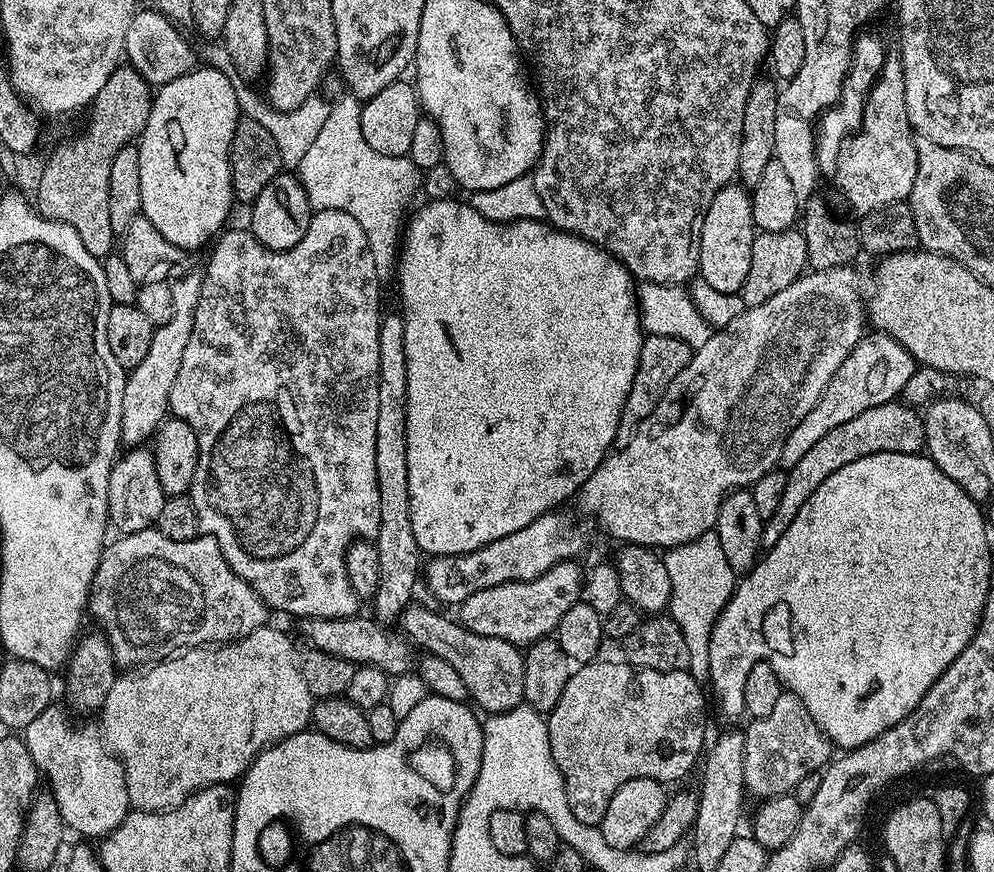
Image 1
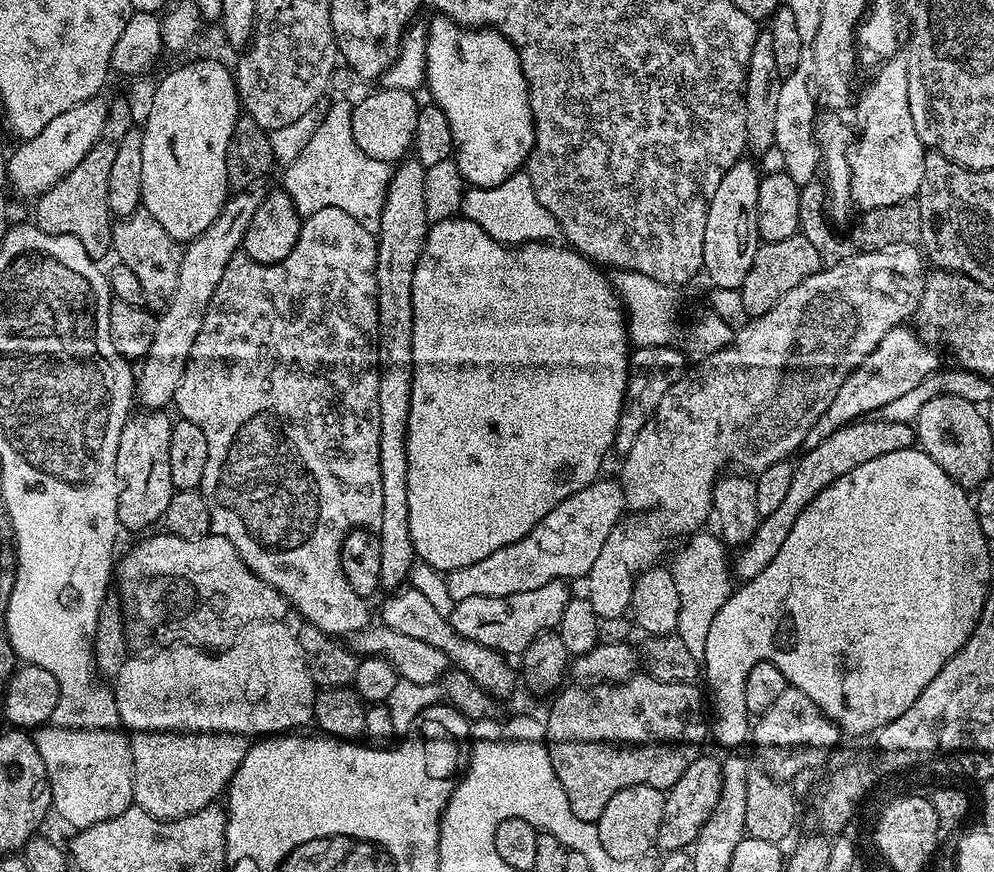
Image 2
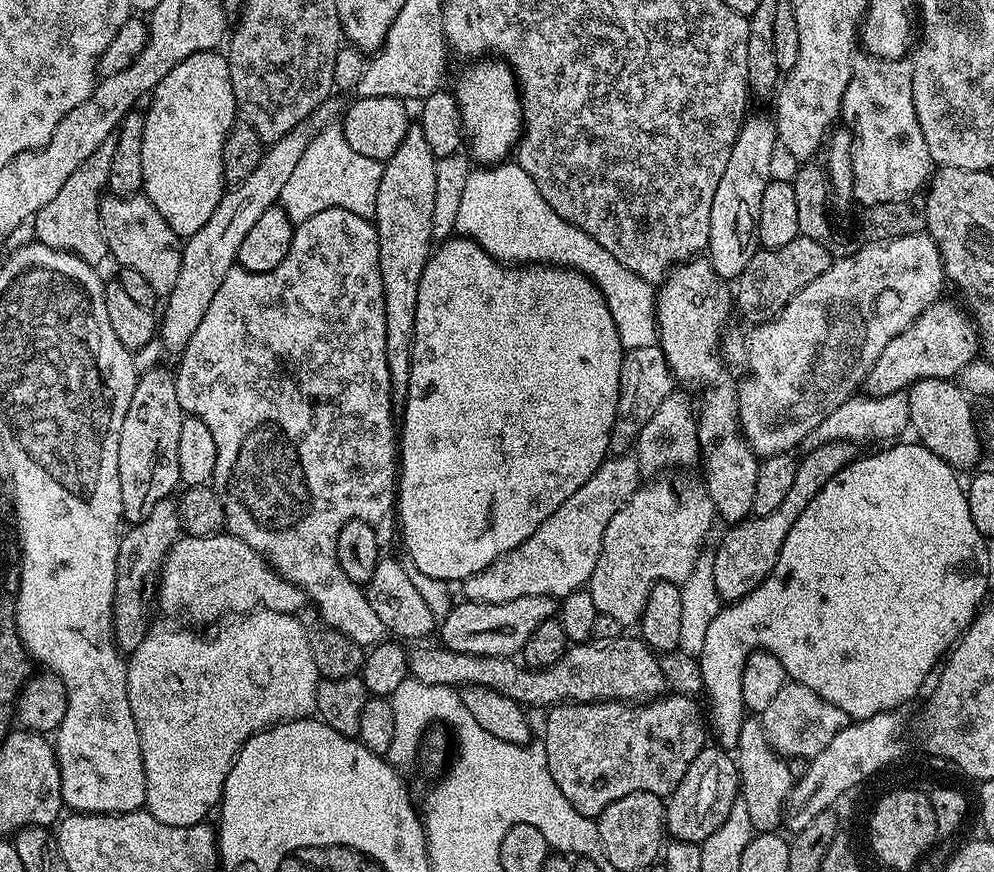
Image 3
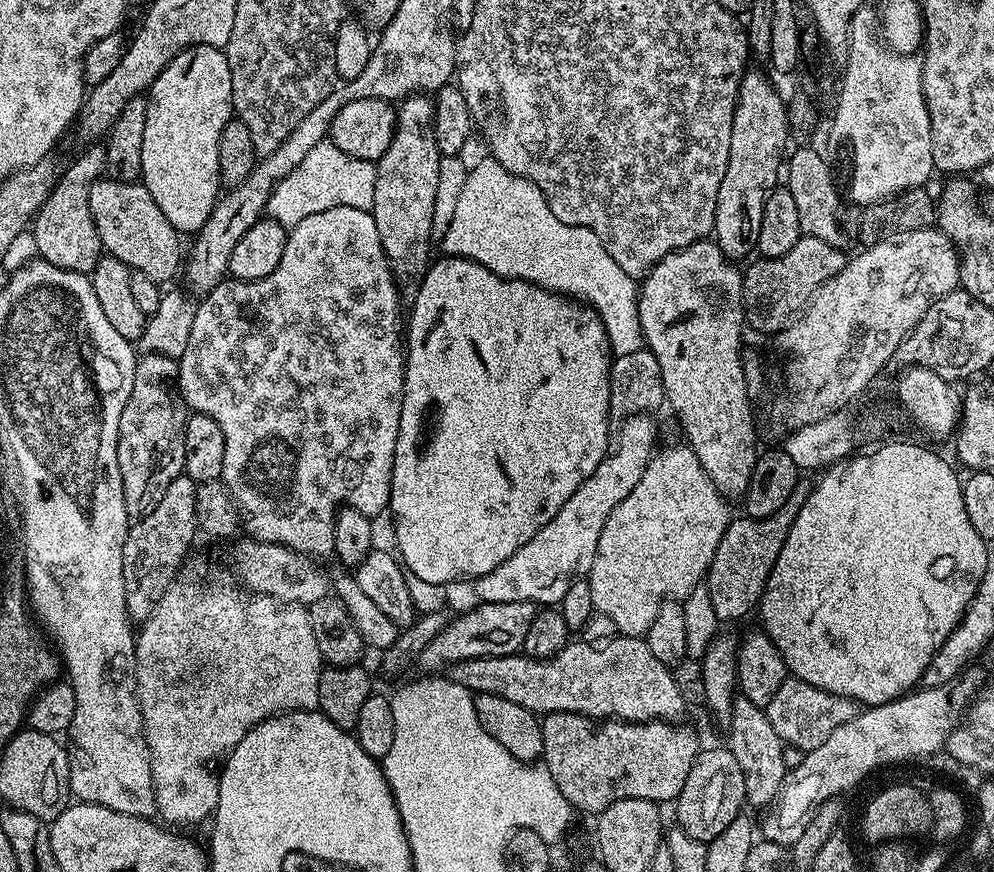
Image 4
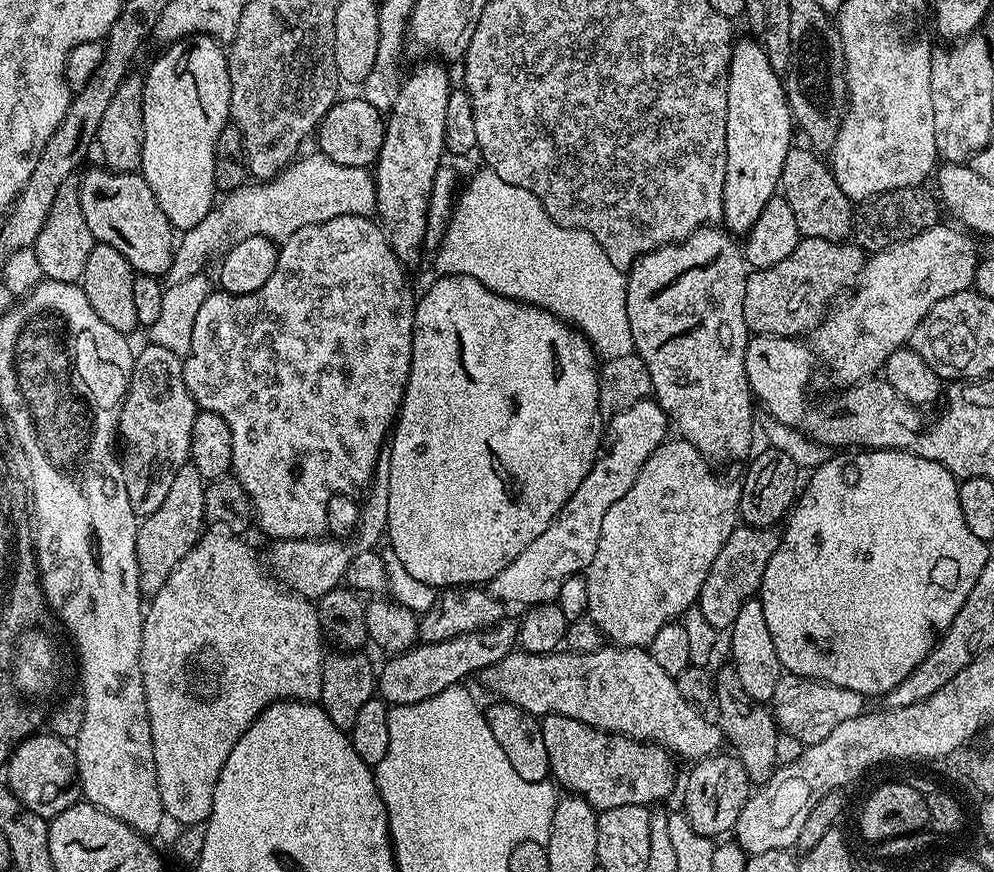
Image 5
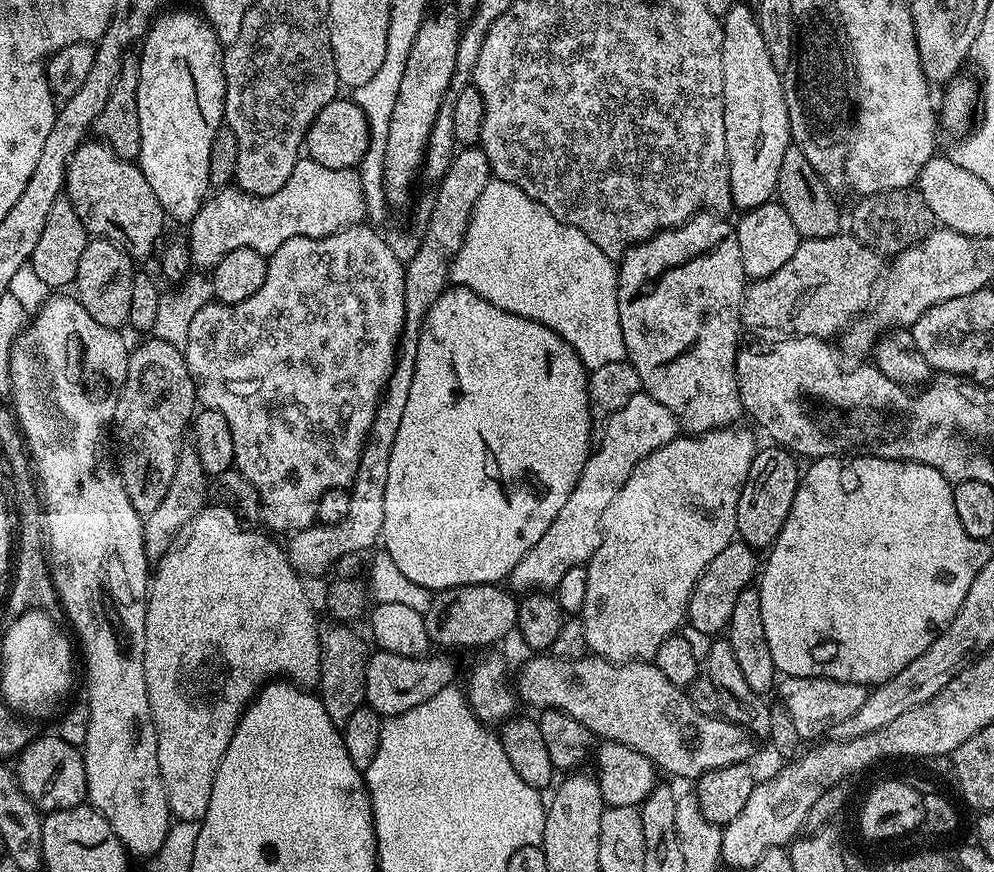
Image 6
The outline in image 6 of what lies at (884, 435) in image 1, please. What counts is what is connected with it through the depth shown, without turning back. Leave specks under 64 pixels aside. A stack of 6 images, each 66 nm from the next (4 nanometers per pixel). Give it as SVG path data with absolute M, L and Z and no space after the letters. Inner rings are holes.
M733 542L706 566L702 578L694 586L690 594L688 603L687 623L694 630L702 630L702 634L715 637L723 633L730 622L730 614L734 614L734 601L737 600L738 594L746 590L757 579L758 560L756 564L757 549L751 548L749 544L743 542Z

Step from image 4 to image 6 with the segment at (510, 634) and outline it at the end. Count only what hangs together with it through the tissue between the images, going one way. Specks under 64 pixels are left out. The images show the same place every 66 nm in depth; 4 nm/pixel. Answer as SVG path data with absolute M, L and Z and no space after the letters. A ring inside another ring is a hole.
M373 651L366 666L366 690L364 698L367 707L374 709L382 718L401 716L414 706L422 706L434 698L438 690L449 687L456 676L456 668L447 660L447 655L395 656L389 652Z

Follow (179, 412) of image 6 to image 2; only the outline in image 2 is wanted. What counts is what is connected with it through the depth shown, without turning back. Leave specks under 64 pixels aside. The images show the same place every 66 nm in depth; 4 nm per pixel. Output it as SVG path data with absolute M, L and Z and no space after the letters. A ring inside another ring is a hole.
M140 410L129 415L122 438L118 438L116 477L120 483L118 518L121 529L140 532L151 524L159 525L166 506L170 506L174 491L170 478L170 434L174 420L166 413L164 410Z

